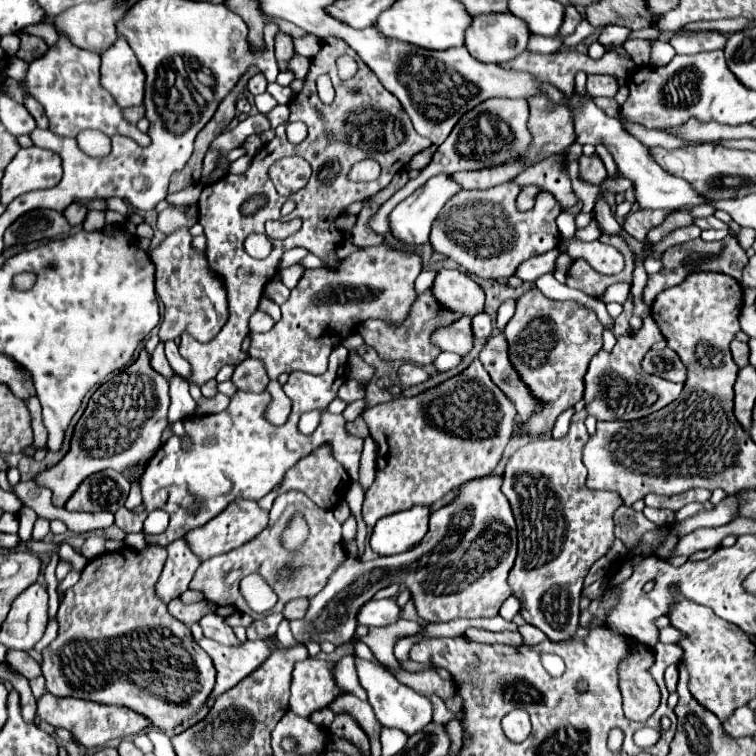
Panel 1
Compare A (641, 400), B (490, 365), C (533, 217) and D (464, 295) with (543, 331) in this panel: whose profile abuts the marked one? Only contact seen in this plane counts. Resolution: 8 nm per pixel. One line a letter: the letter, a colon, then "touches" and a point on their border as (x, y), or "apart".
A: touches (586, 370)
B: touches (521, 380)
C: apart
D: apart

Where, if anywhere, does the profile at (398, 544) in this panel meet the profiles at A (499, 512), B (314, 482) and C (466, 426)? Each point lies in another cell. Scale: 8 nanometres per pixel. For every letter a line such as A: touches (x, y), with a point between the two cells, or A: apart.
A: touches (412, 546)
B: apart
C: touches (399, 511)

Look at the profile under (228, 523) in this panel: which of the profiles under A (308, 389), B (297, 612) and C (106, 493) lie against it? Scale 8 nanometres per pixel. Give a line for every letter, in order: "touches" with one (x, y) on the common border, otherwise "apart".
A: touches (219, 513)
B: apart
C: apart

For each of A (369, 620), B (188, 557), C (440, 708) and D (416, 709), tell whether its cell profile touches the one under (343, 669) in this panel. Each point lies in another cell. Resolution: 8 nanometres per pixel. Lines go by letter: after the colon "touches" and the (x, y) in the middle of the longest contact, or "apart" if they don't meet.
A: apart
B: apart
C: apart
D: touches (359, 681)

